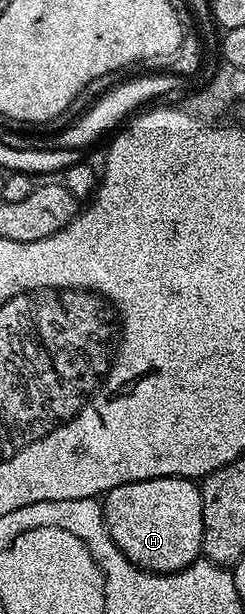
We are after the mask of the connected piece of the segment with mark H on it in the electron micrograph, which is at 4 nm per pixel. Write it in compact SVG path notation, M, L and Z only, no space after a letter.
M163 476L123 484L106 493L102 507L110 538L131 564L147 572L177 572L201 559L204 546L202 498L199 487L191 479Z

